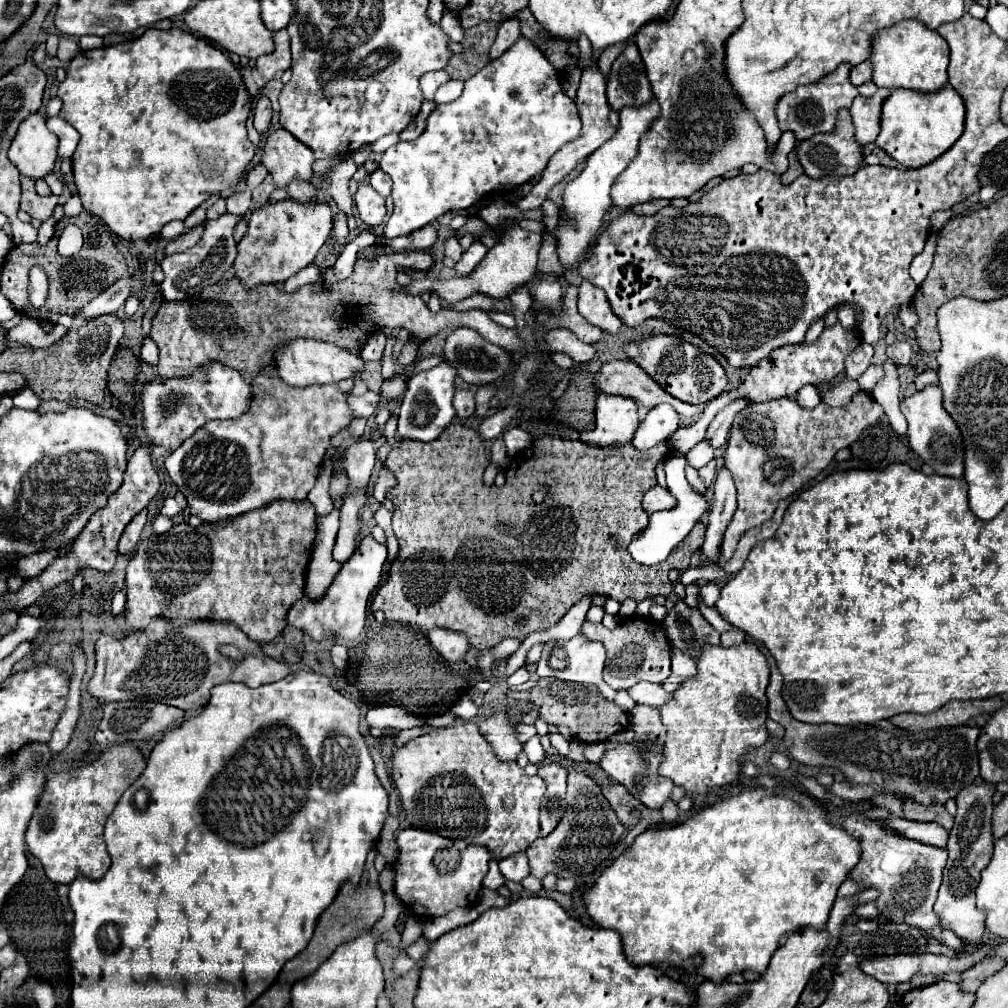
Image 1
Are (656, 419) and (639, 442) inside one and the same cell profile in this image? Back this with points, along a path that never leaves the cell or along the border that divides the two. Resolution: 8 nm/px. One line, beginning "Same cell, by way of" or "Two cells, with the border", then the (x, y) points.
Same cell, by way of (650, 430)

